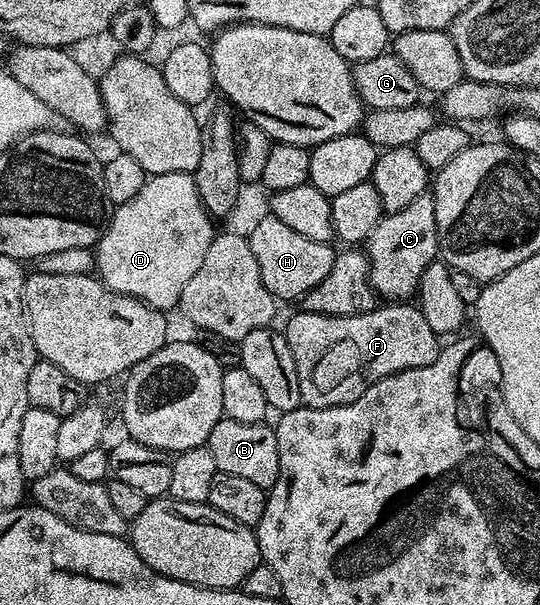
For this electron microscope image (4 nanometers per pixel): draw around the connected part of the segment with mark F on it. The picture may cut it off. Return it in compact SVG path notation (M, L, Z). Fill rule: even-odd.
M393 302L390 308L378 306L372 312L358 316L328 316L297 310L283 325L287 346L295 358L295 370L299 370L299 394L301 403L307 408L330 408L355 402L359 394L366 392L375 382L396 372L419 366L431 366L439 351L439 338L427 326L420 307L409 302Z

